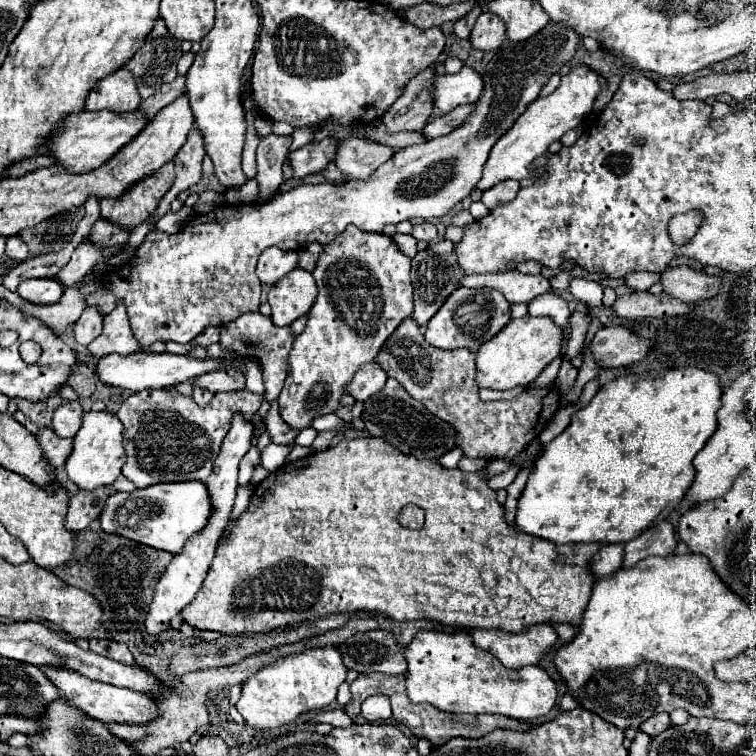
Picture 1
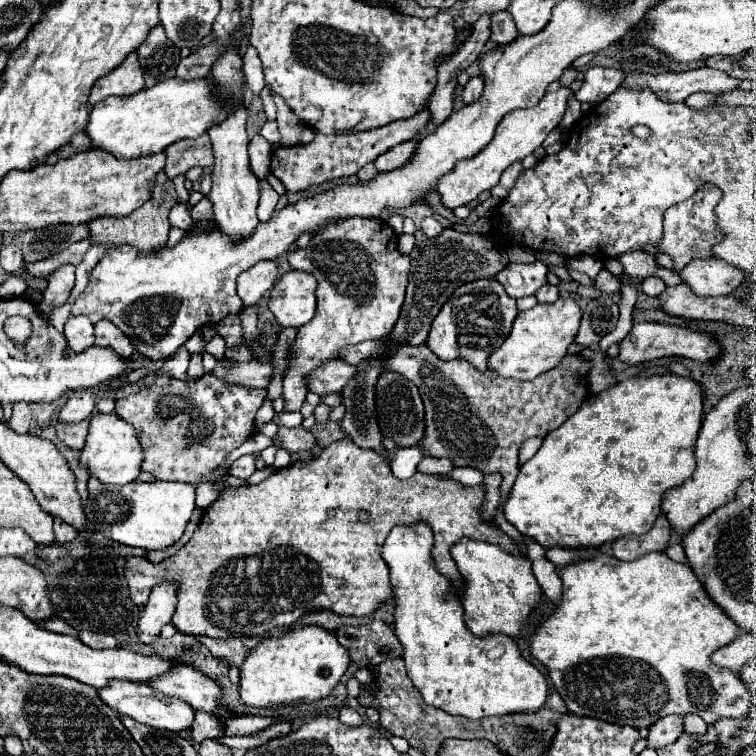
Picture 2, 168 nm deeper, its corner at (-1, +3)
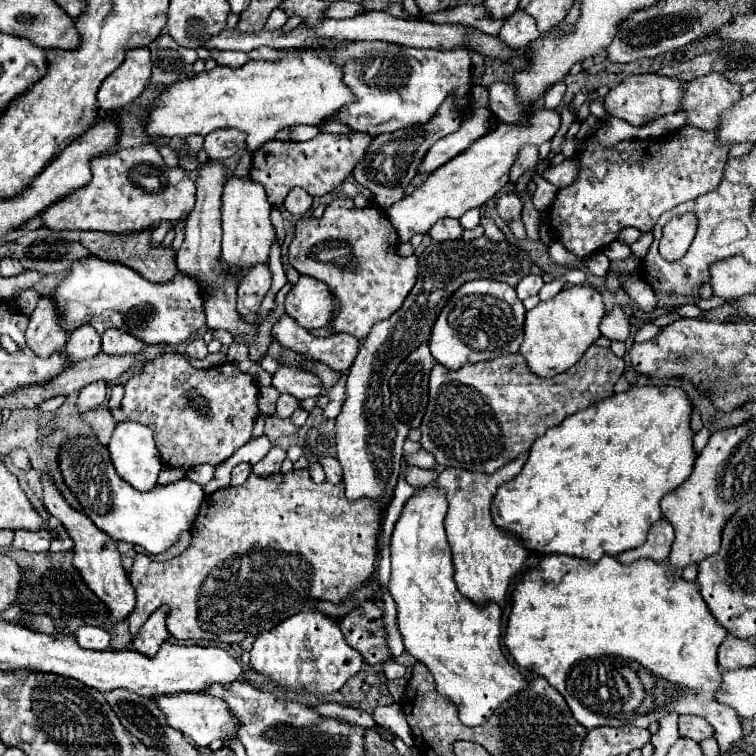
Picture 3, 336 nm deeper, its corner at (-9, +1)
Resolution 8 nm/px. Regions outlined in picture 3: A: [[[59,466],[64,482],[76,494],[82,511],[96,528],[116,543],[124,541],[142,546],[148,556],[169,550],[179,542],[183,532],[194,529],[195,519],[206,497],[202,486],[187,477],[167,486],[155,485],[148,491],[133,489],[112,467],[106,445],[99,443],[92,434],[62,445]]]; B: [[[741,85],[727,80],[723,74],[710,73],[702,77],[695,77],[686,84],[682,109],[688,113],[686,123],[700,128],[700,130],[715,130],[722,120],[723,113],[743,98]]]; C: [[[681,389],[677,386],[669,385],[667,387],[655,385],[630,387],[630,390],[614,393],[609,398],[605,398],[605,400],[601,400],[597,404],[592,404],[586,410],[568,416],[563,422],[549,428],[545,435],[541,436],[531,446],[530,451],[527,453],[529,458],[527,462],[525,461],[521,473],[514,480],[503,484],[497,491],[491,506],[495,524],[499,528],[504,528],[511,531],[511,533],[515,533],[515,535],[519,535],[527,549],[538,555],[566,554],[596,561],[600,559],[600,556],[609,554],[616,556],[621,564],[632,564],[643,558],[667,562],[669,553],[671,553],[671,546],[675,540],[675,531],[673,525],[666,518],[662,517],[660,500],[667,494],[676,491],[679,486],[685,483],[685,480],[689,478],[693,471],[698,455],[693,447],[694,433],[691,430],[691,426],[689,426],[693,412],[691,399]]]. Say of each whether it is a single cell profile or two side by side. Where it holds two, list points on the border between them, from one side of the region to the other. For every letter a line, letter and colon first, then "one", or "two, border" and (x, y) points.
A: one
B: one
C: two, border (661, 516), (650, 527), (642, 544), (631, 549), (625, 549), (616, 556)

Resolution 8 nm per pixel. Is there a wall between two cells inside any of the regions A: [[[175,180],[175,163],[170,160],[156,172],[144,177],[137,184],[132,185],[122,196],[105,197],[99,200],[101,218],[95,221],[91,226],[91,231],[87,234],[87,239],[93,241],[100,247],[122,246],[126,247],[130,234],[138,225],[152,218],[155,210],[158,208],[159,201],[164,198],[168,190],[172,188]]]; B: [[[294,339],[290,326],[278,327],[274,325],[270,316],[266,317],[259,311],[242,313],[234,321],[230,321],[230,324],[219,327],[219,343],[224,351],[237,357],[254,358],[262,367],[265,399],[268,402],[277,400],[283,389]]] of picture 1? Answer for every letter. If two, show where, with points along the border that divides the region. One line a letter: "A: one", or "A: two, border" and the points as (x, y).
A: two, border (101, 218), (111, 220), (122, 227), (132, 230)
B: one

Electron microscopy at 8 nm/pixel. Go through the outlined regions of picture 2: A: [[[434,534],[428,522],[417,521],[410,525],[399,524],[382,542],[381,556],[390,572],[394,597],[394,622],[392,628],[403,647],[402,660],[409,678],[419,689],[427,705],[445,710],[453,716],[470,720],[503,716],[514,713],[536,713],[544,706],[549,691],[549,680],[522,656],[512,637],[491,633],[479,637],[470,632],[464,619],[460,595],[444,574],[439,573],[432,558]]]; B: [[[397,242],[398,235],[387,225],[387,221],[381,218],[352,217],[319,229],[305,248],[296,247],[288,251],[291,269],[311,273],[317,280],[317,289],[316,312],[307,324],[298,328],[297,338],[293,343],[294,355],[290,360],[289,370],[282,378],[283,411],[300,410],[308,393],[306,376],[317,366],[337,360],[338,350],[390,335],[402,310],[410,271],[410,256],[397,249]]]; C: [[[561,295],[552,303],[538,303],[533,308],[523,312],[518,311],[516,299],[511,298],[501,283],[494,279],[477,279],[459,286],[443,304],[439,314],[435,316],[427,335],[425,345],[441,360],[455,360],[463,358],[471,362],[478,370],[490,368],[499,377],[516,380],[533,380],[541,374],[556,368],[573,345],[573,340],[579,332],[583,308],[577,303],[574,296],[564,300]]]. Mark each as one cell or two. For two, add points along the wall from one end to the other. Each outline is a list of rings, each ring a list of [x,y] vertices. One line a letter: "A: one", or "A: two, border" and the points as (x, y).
A: one
B: one
C: two, border (518, 311), (510, 331), (488, 356), (488, 367)

